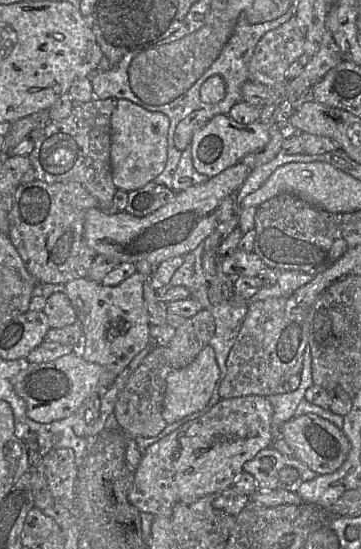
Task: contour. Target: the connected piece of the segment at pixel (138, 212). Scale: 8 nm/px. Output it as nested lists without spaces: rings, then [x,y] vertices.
[[[151,181],[139,189],[128,192],[124,211],[137,217],[144,217],[171,202],[176,194],[177,192],[165,185]]]

